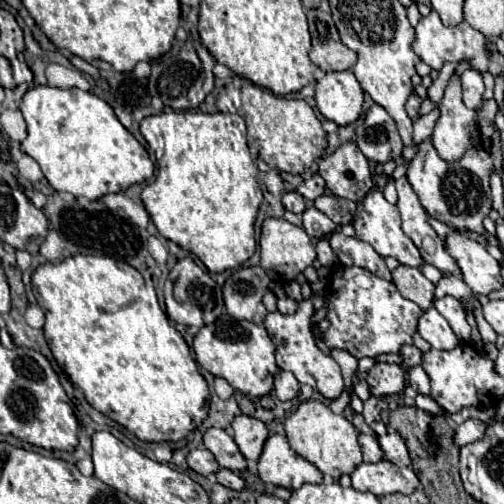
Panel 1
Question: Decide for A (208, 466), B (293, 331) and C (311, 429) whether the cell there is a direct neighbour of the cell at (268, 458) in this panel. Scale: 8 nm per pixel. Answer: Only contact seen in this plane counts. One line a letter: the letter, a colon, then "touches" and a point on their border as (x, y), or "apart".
A: apart
B: apart
C: touches (303, 458)

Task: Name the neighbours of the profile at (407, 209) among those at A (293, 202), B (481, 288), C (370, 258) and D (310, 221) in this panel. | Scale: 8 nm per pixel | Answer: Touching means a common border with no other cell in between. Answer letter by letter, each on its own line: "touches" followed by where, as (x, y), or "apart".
A: apart
B: touches (452, 257)
C: apart
D: apart

